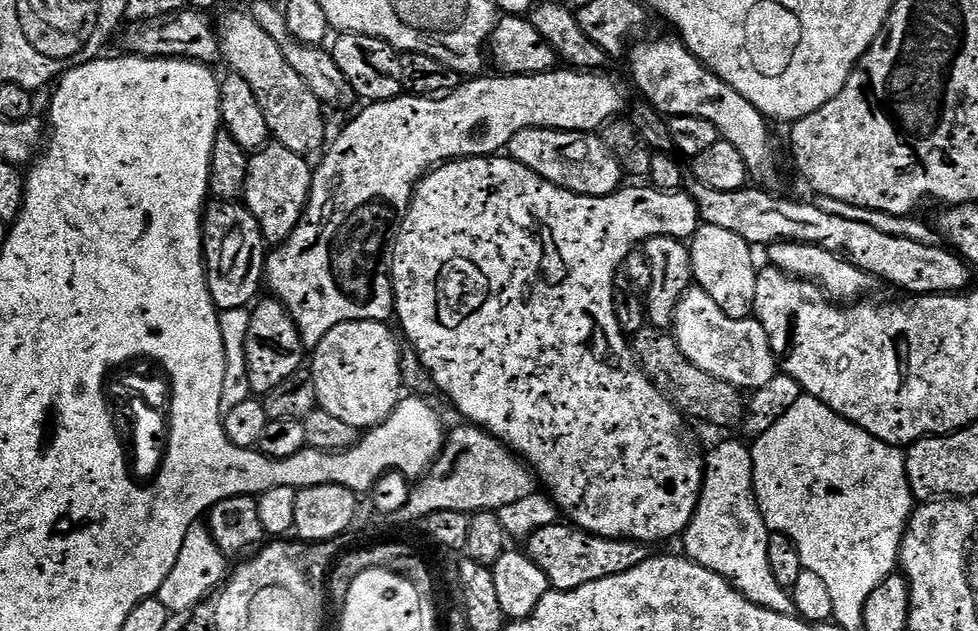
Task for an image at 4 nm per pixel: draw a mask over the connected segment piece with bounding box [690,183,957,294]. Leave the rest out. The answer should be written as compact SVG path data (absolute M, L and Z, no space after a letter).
M693 183L691 187L690 195L700 205L701 221L710 226L719 226L721 230L731 230L747 244L753 246L759 246L759 244L771 246L781 242L813 244L815 248L832 252L835 256L846 257L854 267L861 268L877 281L889 280L890 283L905 288L908 294L924 294L933 289L930 288L932 286L946 286L956 276L957 257L953 251L947 250L948 252L946 252L944 249L938 248L939 246L935 243L923 244L912 241L910 238L886 234L882 230L878 230L877 227L867 225L864 222L842 218L838 214L826 213L825 210L820 210L815 202L799 204L796 200L779 200L778 197L768 193L771 191L760 186L749 186L742 190L710 190L710 186Z

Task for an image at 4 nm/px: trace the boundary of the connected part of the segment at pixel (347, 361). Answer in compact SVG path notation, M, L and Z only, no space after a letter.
M347 320L334 326L310 356L317 405L358 430L381 424L402 399L402 348L396 345L397 333L388 327L378 320Z

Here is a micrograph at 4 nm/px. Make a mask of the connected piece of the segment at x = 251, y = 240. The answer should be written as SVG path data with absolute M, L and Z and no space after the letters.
M212 202L207 205L204 214L204 268L210 298L214 298L220 312L248 308L261 295L260 288L262 292L265 283L265 259L266 241L260 223L243 203Z

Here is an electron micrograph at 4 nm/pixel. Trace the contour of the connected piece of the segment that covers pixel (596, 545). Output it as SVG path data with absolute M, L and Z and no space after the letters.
M555 522L542 526L526 540L526 554L546 574L549 585L555 591L569 592L578 590L578 586L586 586L586 582L598 582L602 578L610 578L614 574L626 574L626 570L634 570L650 555L649 545L638 540L615 540L605 536L595 536L577 528L568 522Z

